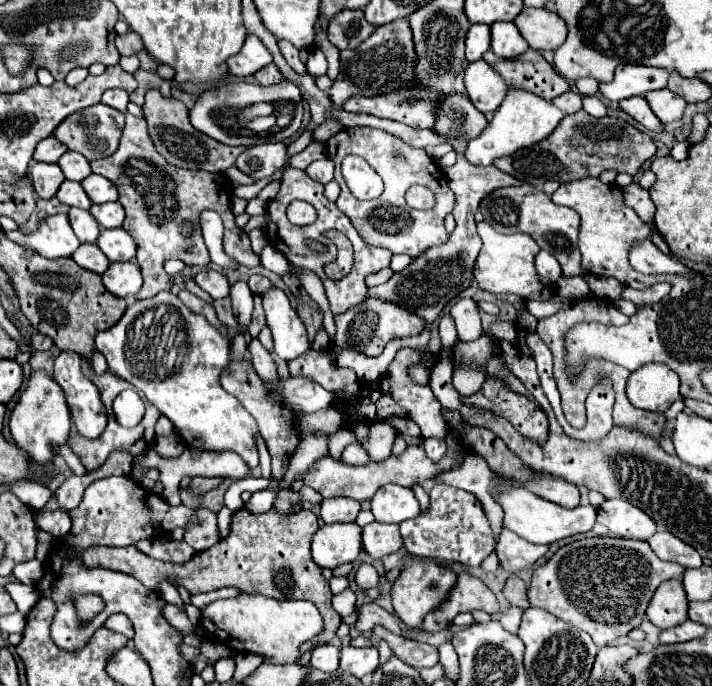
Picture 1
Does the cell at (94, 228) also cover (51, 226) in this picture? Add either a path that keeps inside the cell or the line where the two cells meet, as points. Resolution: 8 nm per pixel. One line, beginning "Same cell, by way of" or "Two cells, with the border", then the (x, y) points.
Two cells, with the border (68, 214), (70, 225), (72, 226), (72, 229), (74, 230), (76, 237), (78, 237), (78, 239), (81, 241), (81, 244)

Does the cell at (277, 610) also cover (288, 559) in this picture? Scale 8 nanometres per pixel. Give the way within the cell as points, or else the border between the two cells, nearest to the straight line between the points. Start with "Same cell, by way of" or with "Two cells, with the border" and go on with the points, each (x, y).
Two cells, with the border (241, 592), (265, 595), (266, 597), (279, 600), (308, 600), (316, 605), (323, 617), (324, 629), (317, 637), (300, 646), (299, 652), (301, 655)

